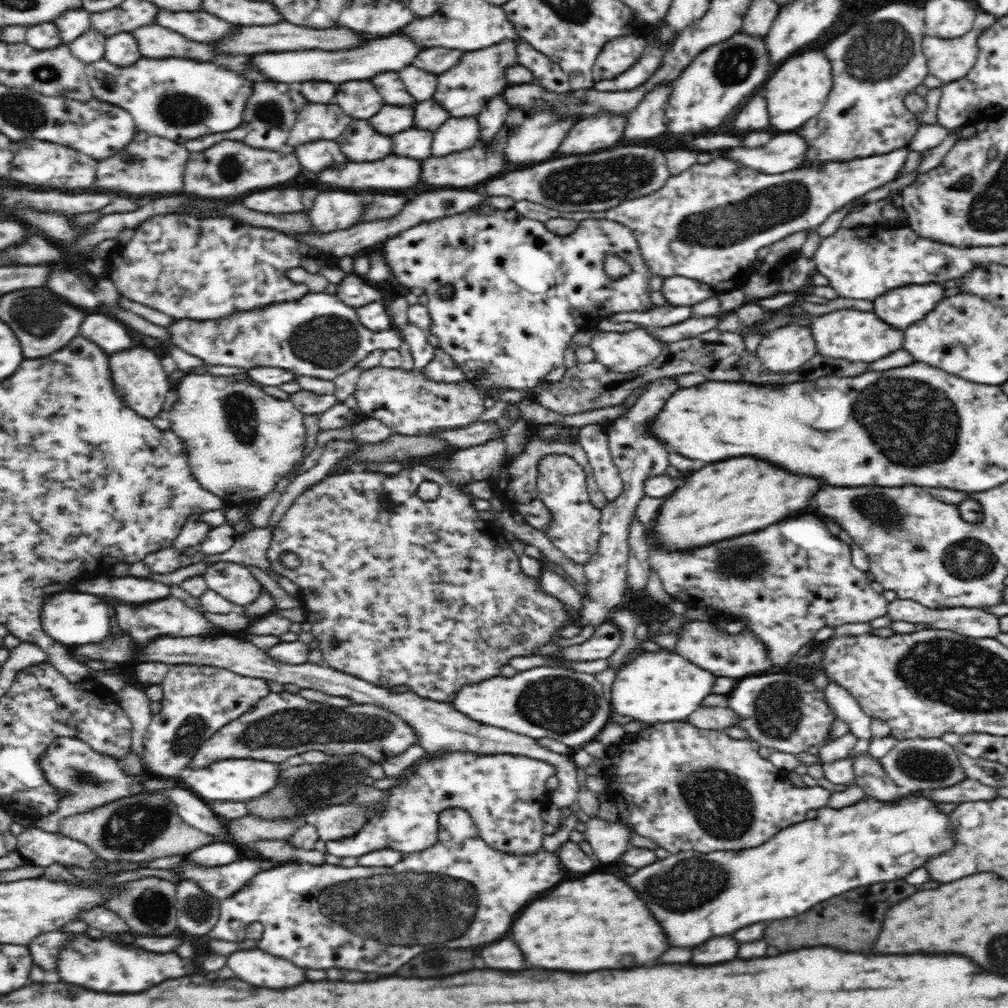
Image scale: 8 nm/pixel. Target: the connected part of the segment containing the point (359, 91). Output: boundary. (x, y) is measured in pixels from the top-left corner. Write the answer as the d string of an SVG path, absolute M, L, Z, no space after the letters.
M352 80L338 86L332 104L338 104L352 118L372 118L384 106L384 100L368 80Z

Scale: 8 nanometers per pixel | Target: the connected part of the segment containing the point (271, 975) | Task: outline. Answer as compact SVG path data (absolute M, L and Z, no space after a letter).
M240 950L228 956L228 968L244 982L268 988L292 988L306 982L302 968L284 958L274 958L262 950Z

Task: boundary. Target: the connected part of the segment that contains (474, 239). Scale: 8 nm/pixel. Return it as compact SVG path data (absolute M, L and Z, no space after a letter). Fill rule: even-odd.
M478 204L460 214L412 226L388 238L379 247L402 286L424 290L434 321L432 335L439 338L439 347L452 357L462 373L466 373L471 384L484 390L500 386L519 390L534 388L546 374L563 366L565 350L578 332L593 328L597 320L611 314L646 313L656 308L650 301L651 280L655 274L644 260L636 235L614 220L583 220L572 234L560 235L548 230L544 222L522 218L514 208L498 210L488 204ZM606 252L626 260L632 272L617 281L608 278L602 267ZM446 286L454 289L447 299L439 294Z

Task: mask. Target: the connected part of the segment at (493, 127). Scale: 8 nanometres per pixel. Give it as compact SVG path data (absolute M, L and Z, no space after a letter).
M511 83L504 91L490 99L476 116L479 122L480 136L484 140L494 138L494 135L503 127L508 116L507 112L514 108L505 101L504 93L508 88L512 88Z

